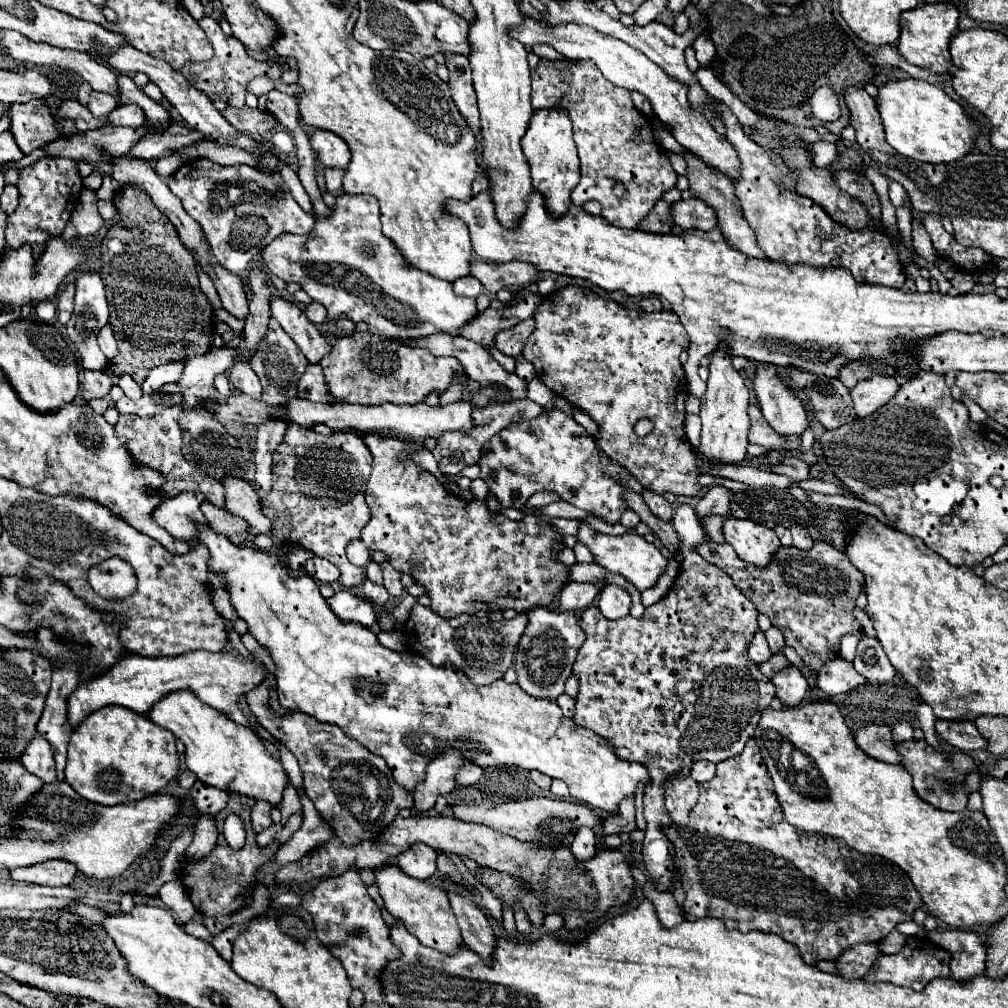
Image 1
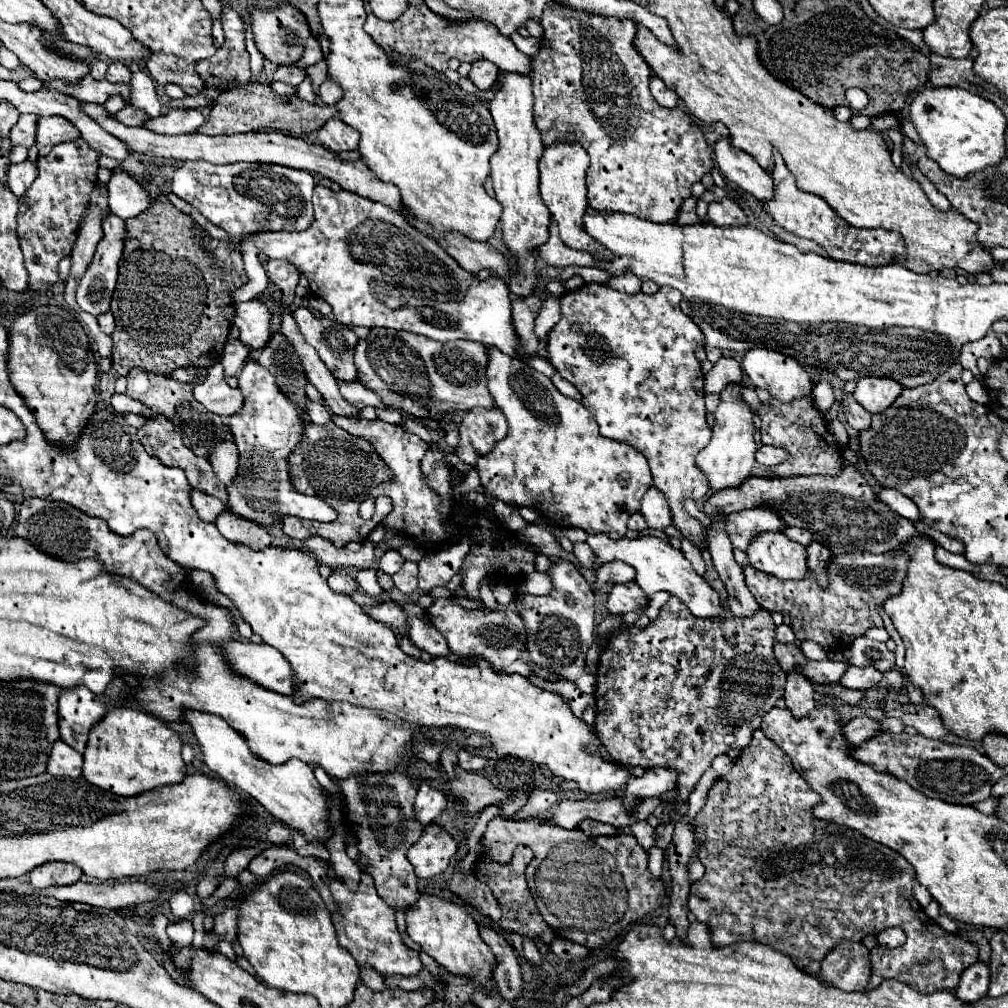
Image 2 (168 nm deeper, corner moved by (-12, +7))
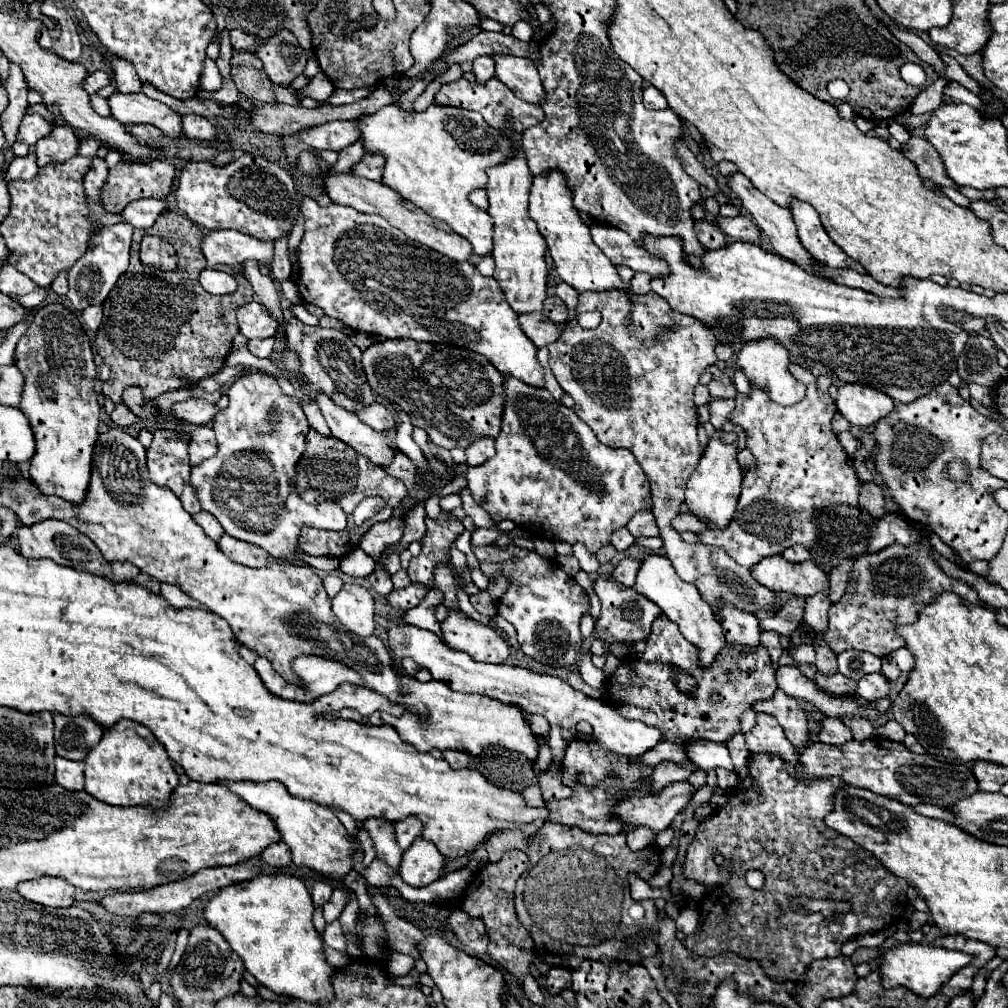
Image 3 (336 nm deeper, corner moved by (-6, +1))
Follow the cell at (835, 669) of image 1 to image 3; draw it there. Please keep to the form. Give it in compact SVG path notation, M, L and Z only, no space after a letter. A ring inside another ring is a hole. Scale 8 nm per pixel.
M882 673L864 675L856 685L856 695L866 701L878 701L888 695L888 681Z

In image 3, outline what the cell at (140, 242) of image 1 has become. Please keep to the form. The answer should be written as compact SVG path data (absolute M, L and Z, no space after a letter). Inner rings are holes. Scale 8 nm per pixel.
M174 211L162 213L156 219L156 223L150 229L146 229L144 233L160 235L162 239L172 243L172 247L176 249L176 255L178 255L178 267L172 273L160 273L160 269L148 269L140 261L140 239L132 241L128 271L118 279L112 293L108 295L108 299L102 305L104 321L102 321L102 327L98 329L96 341L94 341L98 347L98 355L112 369L110 379L102 383L102 395L104 393L112 395L112 389L114 389L114 393L122 393L126 387L138 385L138 387L142 387L146 399L154 399L164 391L186 389L186 387L192 387L192 383L196 383L208 375L214 375L224 365L224 359L232 347L232 339L238 333L236 311L244 303L250 303L254 297L252 287L248 285L248 279L244 275L238 275L238 289L234 291L234 295L230 293L224 297L216 297L202 289L202 285L198 283L198 275L206 267L204 253L200 249L200 241L204 239L204 233L188 217L174 213Z

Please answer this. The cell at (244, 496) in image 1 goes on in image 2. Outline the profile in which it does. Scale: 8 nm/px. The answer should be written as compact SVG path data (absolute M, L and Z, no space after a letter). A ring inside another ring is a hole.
M222 441L218 443L210 455L208 455L208 461L216 473L216 477L228 485L232 483L236 471L238 471L238 451L236 451L236 445L232 441Z

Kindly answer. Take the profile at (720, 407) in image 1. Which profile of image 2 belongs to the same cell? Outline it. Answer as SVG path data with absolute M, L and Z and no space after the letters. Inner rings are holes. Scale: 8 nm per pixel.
M730 385L722 391L720 405L714 411L716 421L712 427L712 441L696 455L696 467L706 475L712 491L740 487L744 479L750 477L750 471L754 467L754 453L758 449L754 441L754 413L750 411L750 405L744 403L740 389L742 385Z

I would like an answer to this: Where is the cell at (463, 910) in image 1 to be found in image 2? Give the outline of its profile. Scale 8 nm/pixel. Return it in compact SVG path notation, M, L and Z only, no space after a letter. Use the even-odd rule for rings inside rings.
M480 927L480 937L484 943L492 949L496 955L496 971L494 971L494 981L498 985L498 991L504 1001L514 1003L516 999L522 997L522 973L520 973L520 963L510 947L510 943L494 929L490 927Z

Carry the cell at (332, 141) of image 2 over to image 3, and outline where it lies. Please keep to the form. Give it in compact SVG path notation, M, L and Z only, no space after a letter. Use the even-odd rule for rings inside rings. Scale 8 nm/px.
M330 121L300 133L300 139L314 151L336 151L336 153L356 143L358 137L360 131L356 127L356 121Z

